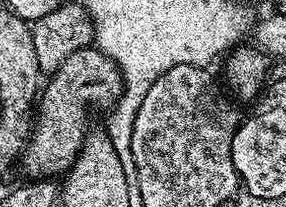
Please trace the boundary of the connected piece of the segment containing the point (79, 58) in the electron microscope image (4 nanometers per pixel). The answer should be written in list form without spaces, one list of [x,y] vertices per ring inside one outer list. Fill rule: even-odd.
[[[95,46],[75,50],[75,54],[71,54],[67,62],[48,77],[40,93],[35,123],[19,157],[19,168],[21,164],[21,172],[26,176],[24,179],[32,182],[64,177],[81,153],[87,135],[85,123],[89,120],[89,108],[108,109],[116,104],[121,89],[121,71],[107,54]]]

